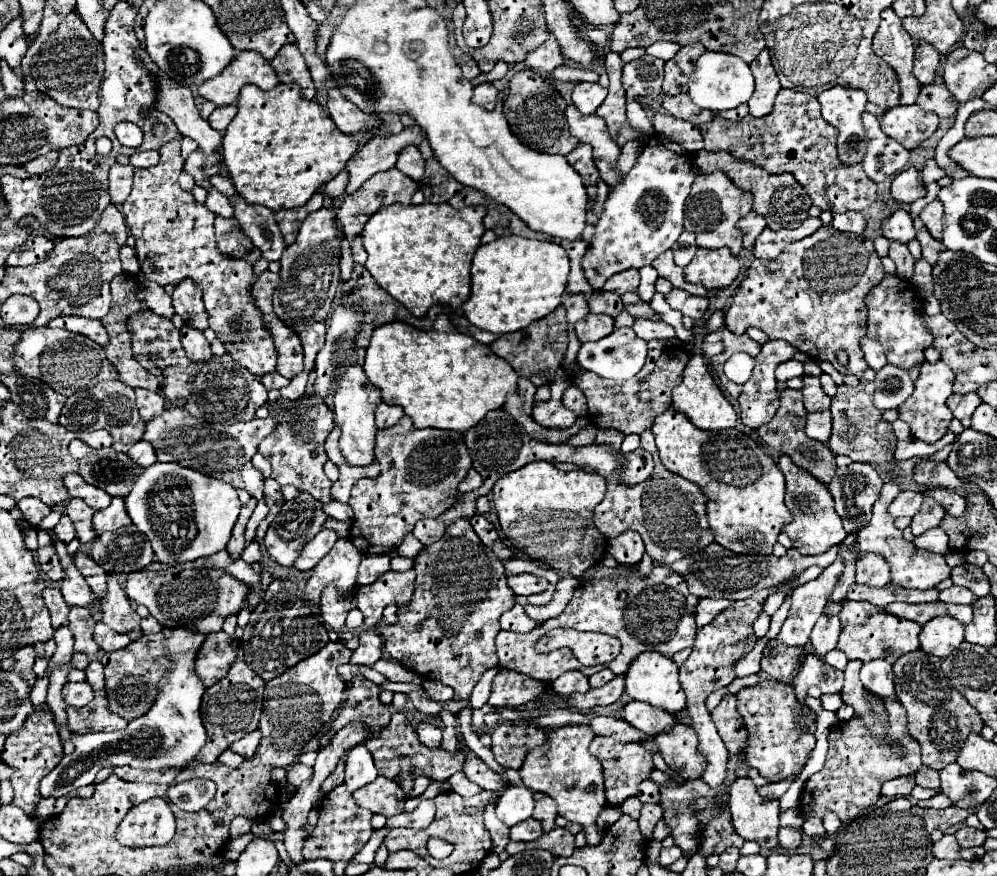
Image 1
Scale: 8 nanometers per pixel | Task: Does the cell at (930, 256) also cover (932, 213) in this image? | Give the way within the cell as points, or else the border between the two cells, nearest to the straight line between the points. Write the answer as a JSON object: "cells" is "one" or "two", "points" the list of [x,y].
{"cells":"two","points":[[919,217],[924,222],[924,225],[926,226],[926,229],[928,229],[928,231],[930,232],[930,235],[938,239],[938,241],[942,240]]}

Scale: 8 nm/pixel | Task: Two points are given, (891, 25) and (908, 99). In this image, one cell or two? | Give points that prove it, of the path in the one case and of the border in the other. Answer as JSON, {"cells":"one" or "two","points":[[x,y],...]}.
{"cells":"one","points":[[907,61]]}

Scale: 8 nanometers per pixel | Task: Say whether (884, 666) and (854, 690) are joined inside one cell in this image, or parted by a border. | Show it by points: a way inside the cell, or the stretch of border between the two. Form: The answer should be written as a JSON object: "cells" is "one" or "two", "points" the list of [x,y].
{"cells":"two","points":[[864,662],[864,666],[860,669],[859,674],[862,685],[868,691],[875,693],[883,699]]}

